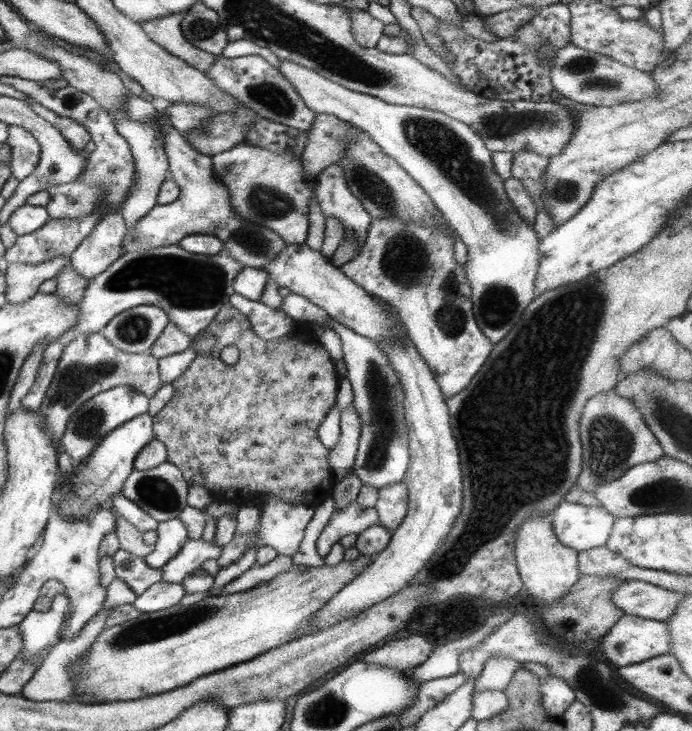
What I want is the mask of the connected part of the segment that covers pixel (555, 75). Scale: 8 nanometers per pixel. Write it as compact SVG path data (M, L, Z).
M570 41L555 49L550 60L549 80L561 97L593 106L614 107L657 95L657 84L651 80L649 72L626 67L605 55L579 48Z

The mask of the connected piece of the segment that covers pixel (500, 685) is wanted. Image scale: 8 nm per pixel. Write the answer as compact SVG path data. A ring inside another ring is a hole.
M489 657L483 663L483 669L475 681L472 682L474 692L497 690L503 693L513 673L520 668L519 665L520 663L509 657Z

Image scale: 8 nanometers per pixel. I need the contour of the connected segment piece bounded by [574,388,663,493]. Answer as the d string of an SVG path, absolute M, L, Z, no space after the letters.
M615 388L607 392L599 392L584 404L579 420L579 436L581 436L581 472L574 485L585 492L610 481L617 480L623 472L636 464L651 462L663 456L662 448L641 412L629 402L621 398Z

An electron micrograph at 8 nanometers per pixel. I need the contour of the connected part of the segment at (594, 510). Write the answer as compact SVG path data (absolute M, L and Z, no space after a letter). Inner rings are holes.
M560 501L549 515L557 540L578 553L606 546L615 520L597 504L586 506L566 501Z

